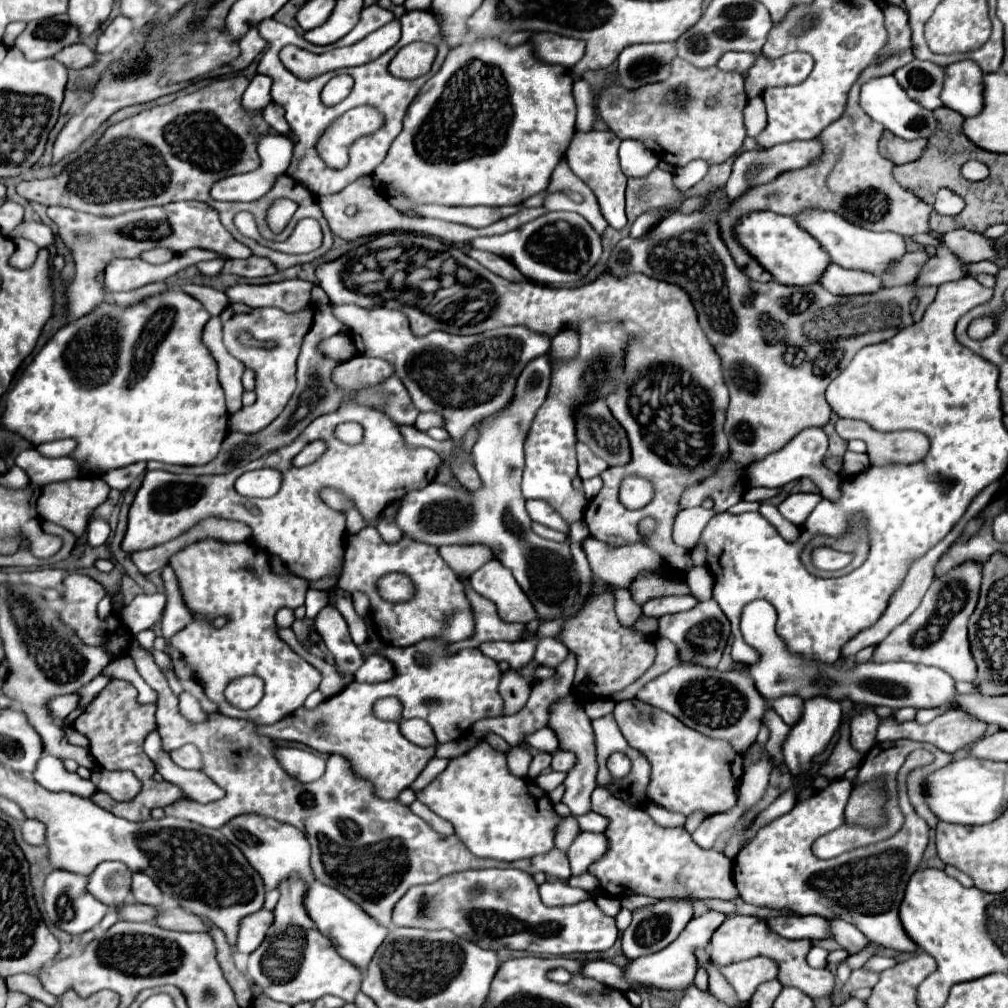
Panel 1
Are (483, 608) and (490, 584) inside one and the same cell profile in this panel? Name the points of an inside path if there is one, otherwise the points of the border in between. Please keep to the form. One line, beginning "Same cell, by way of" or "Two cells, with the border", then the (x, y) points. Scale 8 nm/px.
Two cells, with the border (469, 577), (471, 589), (496, 604), (497, 613), (501, 621), (524, 624)

